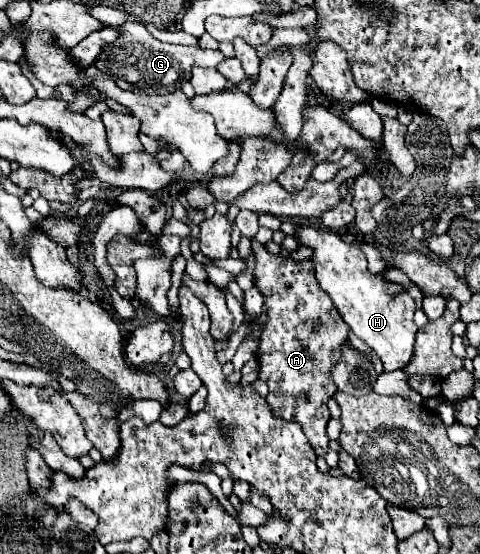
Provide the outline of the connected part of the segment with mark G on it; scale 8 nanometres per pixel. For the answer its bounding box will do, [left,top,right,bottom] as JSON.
[95,21,225,93]

